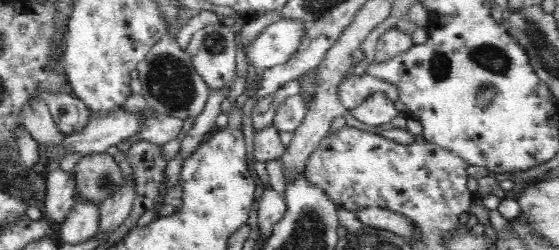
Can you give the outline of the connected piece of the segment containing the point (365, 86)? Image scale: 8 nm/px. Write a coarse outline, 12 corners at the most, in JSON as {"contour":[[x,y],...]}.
{"contour":[[365,73],[353,74],[338,86],[349,110],[380,92],[393,102],[399,91],[391,83]]}

